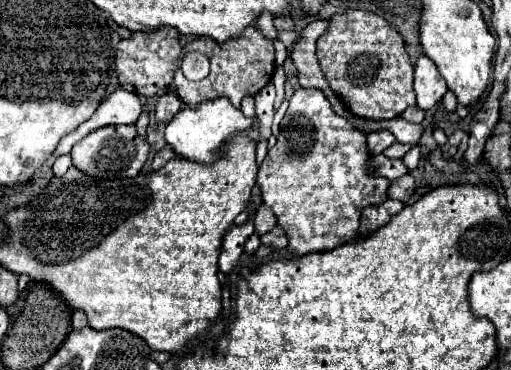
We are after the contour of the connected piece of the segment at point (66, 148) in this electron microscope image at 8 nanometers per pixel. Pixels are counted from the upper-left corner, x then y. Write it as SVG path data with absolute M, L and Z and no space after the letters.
M116 89L112 95L108 95L100 107L94 111L94 115L84 121L78 129L74 129L72 133L68 133L56 147L54 155L60 157L60 155L66 155L70 153L72 145L78 143L84 135L88 135L90 131L98 129L98 127L106 127L106 125L136 125L138 117L142 115L142 109L144 109L144 103L142 99L132 93L132 91L126 91L126 89Z

